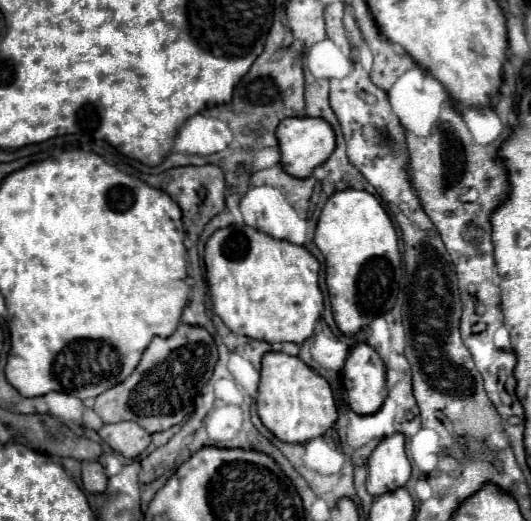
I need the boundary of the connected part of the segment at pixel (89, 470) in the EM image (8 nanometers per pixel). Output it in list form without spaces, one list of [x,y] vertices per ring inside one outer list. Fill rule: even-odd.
[[[88,461],[82,465],[82,485],[88,493],[102,493],[106,491],[106,473],[98,461]]]

